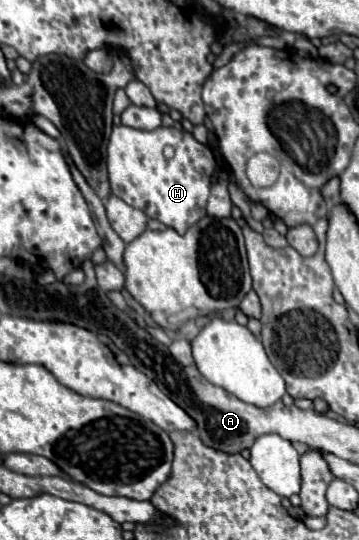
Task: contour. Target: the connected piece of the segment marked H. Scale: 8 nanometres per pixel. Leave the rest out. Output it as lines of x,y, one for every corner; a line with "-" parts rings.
115,126
107,148
107,170
115,196
179,234
187,232
207,214
205,206
215,164
209,148
199,144
189,132
163,126
151,132

